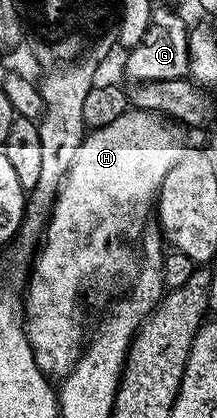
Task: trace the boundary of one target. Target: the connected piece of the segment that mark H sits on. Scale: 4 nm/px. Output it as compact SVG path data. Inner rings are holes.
M127 110L123 116L116 118L116 122L110 122L108 126L104 126L103 128L93 129L83 139L80 150L76 150L76 158L72 158L72 166L68 170L64 182L58 187L58 195L54 197L53 205L48 213L48 219L45 221L44 235L40 241L40 247L37 249L36 255L32 260L34 269L31 270L30 281L26 284L26 296L24 292L24 323L26 325L26 333L28 334L28 342L32 346L32 354L36 358L36 366L47 378L61 378L68 375L74 369L74 363L77 362L79 356L84 351L82 320L78 317L78 311L82 308L82 295L89 288L96 287L97 284L106 284L109 280L122 280L126 275L128 275L127 277L131 275L132 269L136 264L136 248L135 245L133 248L130 243L133 240L135 243L141 237L148 224L146 219L149 216L151 219L152 213L155 211L158 191L162 188L164 178L168 178L168 170L172 170L172 166L176 166L176 162L180 162L180 158L184 153L182 136L177 130L179 131L167 117L159 115L156 112Z

